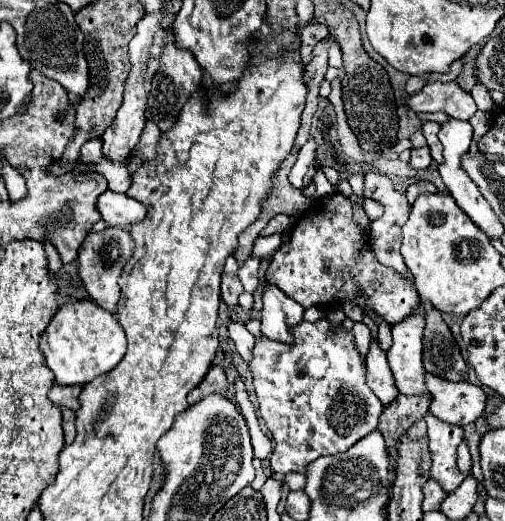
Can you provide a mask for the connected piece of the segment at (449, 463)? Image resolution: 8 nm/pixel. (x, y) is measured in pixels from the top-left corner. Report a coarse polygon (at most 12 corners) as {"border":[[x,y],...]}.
{"border":[[431,414],[431,472],[447,494],[463,482],[457,446],[463,428],[443,424]]}

